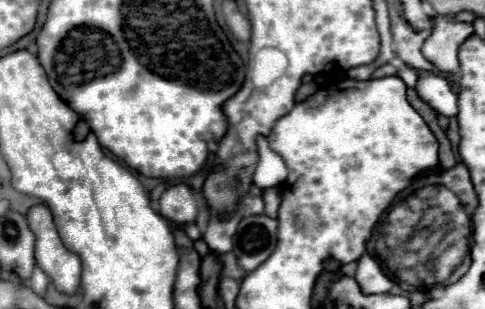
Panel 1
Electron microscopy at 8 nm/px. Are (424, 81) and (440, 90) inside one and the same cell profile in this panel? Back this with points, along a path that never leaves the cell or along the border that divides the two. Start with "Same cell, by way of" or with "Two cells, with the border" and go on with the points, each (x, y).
Same cell, by way of (433, 87)

